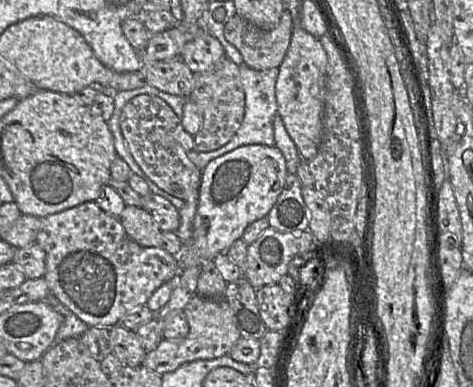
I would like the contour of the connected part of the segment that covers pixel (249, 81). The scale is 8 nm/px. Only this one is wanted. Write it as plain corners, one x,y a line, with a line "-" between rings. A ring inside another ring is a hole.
245,63
239,65
240,83
244,92
244,116
242,123
230,141
214,151
199,152
197,154
197,166
202,171
209,161
222,156
243,145
275,146
273,121
277,114
275,97
275,83
278,76
278,68
258,71
248,67

